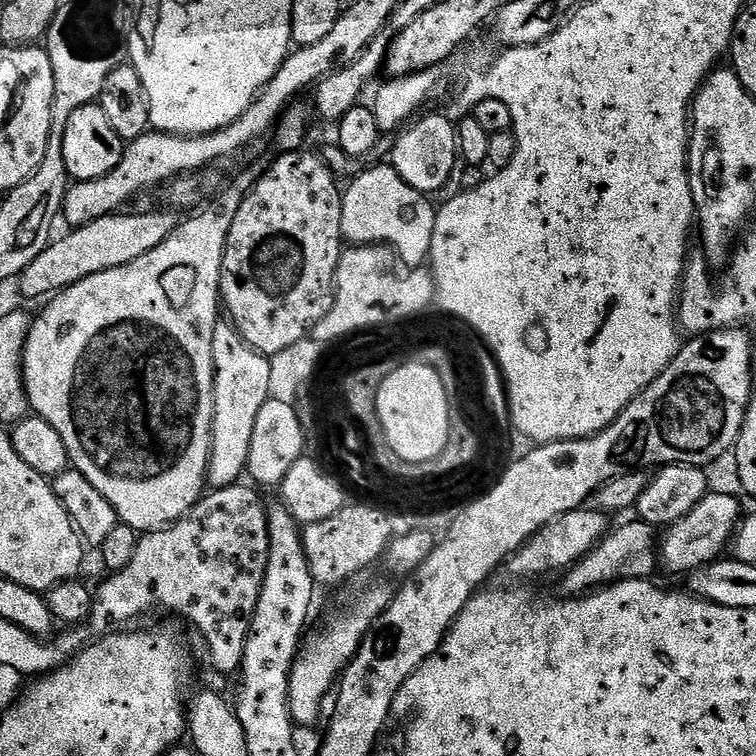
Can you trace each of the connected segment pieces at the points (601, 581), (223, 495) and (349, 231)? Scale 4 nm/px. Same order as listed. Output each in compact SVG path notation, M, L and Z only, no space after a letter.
M632 518L621 528L613 527L581 560L563 573L560 588L565 597L575 598L599 590L620 580L646 580L658 572L658 532L653 525L639 518Z
M237 482L229 484L227 488L218 488L201 495L199 502L188 511L187 516L183 516L178 522L174 522L169 528L163 528L157 532L145 532L140 536L138 546L134 550L134 558L126 562L122 570L111 573L100 585L95 585L92 593L92 614L90 625L96 631L97 637L109 635L113 630L123 629L131 620L136 620L139 616L144 616L147 612L152 612L155 608L165 608L168 612L177 612L180 616L185 616L198 631L204 635L204 644L208 647L208 660L220 672L239 673L240 663L244 657L244 647L248 641L249 634L252 633L252 619L254 610L258 610L258 598L262 594L262 582L266 578L266 562L268 561L268 551L270 550L270 530L268 529L268 508L260 501L261 493L255 487L247 486L243 488L243 483Z
M379 164L382 165L368 169L345 189L341 197L341 235L354 246L383 244L392 247L403 267L419 269L421 263L428 260L437 209L425 193L414 190L390 164Z

